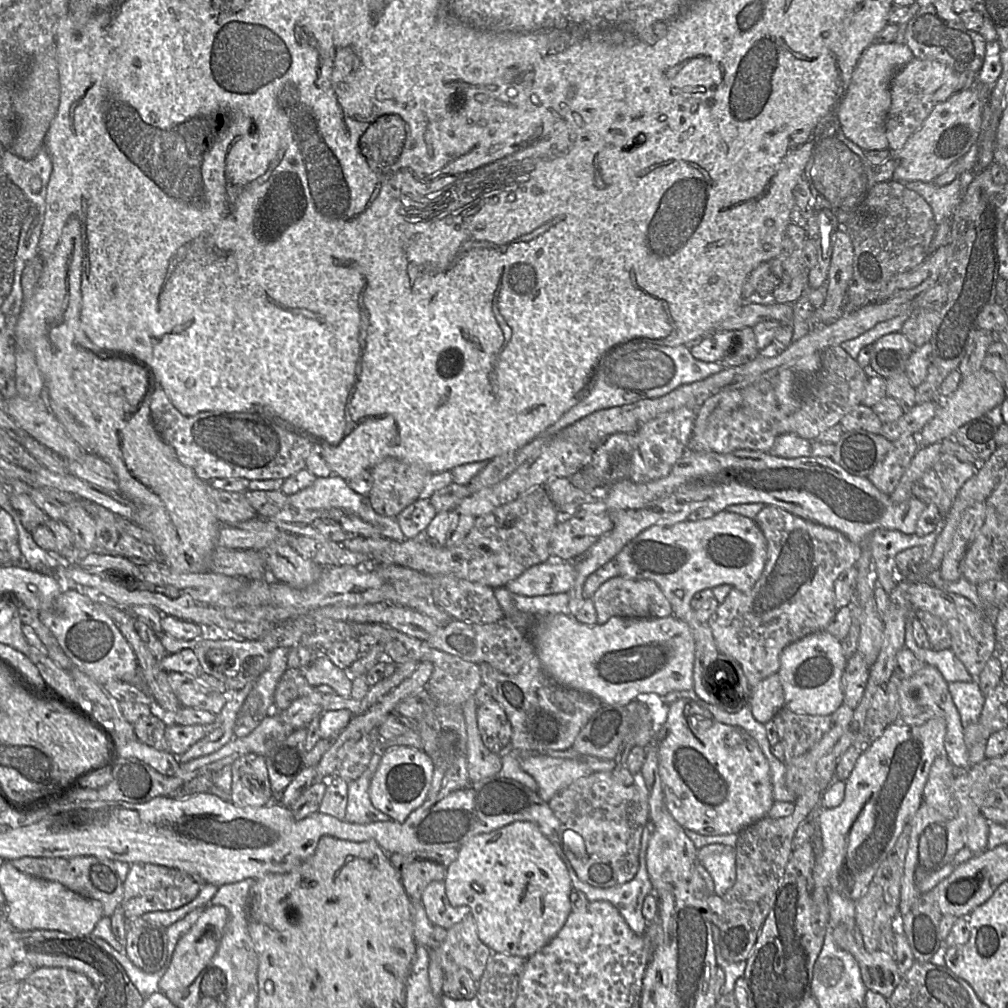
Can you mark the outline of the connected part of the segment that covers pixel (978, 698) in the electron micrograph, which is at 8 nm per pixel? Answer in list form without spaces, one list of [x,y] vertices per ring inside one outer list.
[[[977,681],[953,682],[948,685],[963,728],[978,722],[985,697]]]

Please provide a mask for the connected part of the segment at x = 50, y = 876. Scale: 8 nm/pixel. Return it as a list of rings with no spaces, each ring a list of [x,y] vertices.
[[[76,856],[72,858],[22,857],[10,860],[20,872],[30,876],[56,881],[67,889],[86,898],[99,901],[103,907],[103,915],[110,917],[121,905],[123,899],[123,882],[121,881],[114,861],[96,856]]]

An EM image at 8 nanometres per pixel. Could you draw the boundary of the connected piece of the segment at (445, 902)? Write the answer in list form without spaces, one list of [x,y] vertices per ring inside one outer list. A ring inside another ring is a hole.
[[[444,880],[429,883],[422,894],[421,902],[428,919],[446,930],[471,913],[468,906],[454,907],[450,904]]]

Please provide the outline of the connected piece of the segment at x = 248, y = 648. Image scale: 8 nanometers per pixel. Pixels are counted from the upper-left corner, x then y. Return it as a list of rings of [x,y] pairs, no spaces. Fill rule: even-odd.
[[[163,631],[158,638],[168,653],[176,653],[185,648],[193,650],[204,671],[223,681],[227,692],[237,691],[243,688],[246,683],[257,680],[268,668],[270,652],[272,651],[267,649],[260,640],[242,639],[233,635],[226,635],[226,638],[216,640],[204,637],[183,640],[173,638]],[[230,657],[233,661],[229,659]],[[226,669],[231,669],[232,672],[237,669],[237,674],[227,676],[223,673]]]

